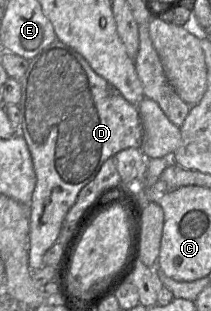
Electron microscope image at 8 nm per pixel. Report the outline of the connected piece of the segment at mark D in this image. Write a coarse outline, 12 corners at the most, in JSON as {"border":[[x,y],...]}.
{"border":[[58,39],[19,82],[43,266],[102,164],[141,148],[137,105]]}

